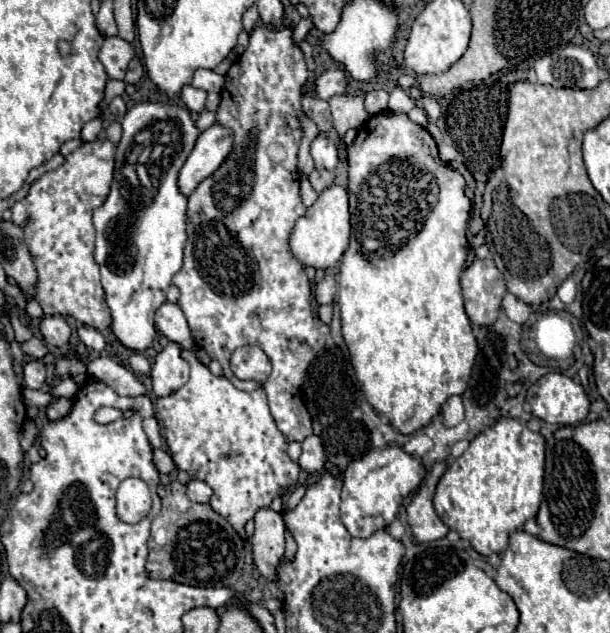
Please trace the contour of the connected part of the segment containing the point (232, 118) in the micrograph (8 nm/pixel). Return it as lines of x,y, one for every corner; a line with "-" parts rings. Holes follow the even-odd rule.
263,24
253,28
247,50
237,62
233,62
225,76
215,124
233,130
233,150
225,162
187,198
187,244
183,252
183,266
173,276
173,284
181,292
177,306
189,322
195,344
203,348
211,360
217,360
223,366
225,378
229,378
235,388
247,392
263,388
279,430
289,436
289,440
303,442
311,434
311,416
301,402
299,388
311,360
325,344
329,326
315,320
309,304
311,288
305,268
291,256
287,244
291,228
307,210
299,196
297,150
303,138
301,84
309,80
309,70
305,54
291,36
293,30
289,26
-
247,344
259,346
271,358
273,372
263,384
239,380
229,368
231,354

